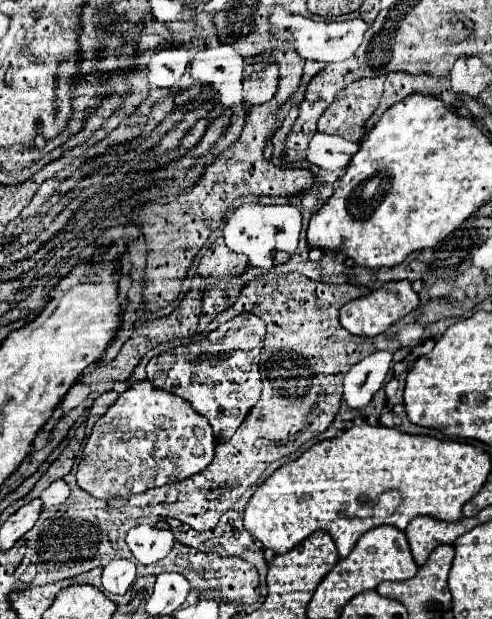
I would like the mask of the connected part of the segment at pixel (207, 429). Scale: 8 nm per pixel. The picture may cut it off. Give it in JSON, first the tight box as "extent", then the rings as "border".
{"extent":[77,380,215,500],"border":[[[149,380],[133,382],[107,410],[107,414],[95,422],[93,432],[83,448],[83,458],[77,466],[77,484],[91,496],[105,500],[145,492],[199,474],[211,464],[213,448],[215,438],[209,422],[201,414],[197,414],[181,396],[153,388]]]}

